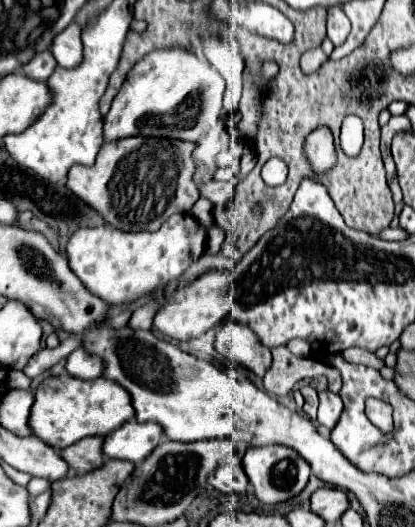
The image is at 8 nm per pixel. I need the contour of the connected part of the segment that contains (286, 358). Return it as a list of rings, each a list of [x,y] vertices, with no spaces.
[[[284,346],[272,348],[272,356],[274,356],[272,368],[264,376],[264,388],[268,394],[284,396],[286,390],[292,390],[292,386],[298,380],[310,378],[314,374],[324,374],[330,382],[330,390],[334,394],[340,392],[342,378],[340,378],[340,372],[336,368],[324,366],[324,364],[310,360],[310,358],[298,358],[298,356],[290,354],[288,348],[284,348]]]

